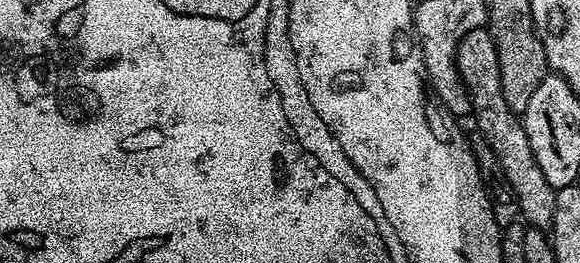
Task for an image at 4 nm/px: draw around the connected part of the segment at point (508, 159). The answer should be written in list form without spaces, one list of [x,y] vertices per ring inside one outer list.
[[[478,27],[461,37],[455,54],[455,64],[471,98],[473,120],[475,119],[476,125],[479,126],[476,127],[478,134],[482,135],[493,149],[515,194],[519,215],[530,226],[550,228],[556,188],[551,187],[549,181],[545,181],[545,173],[541,173],[541,165],[537,165],[533,149],[529,149],[529,137],[523,128],[522,118],[516,111],[509,109],[509,101],[505,101],[505,93],[501,89],[501,69],[497,61],[497,45],[487,27]]]

